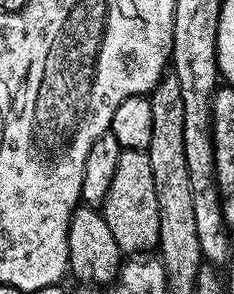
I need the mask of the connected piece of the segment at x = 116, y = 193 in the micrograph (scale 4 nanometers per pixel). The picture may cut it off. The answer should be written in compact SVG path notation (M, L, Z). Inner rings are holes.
M126 149L121 152L118 167L114 167L114 179L102 212L121 254L136 255L157 244L160 239L158 223L158 191L154 191L154 171L150 171L150 159L143 149Z

